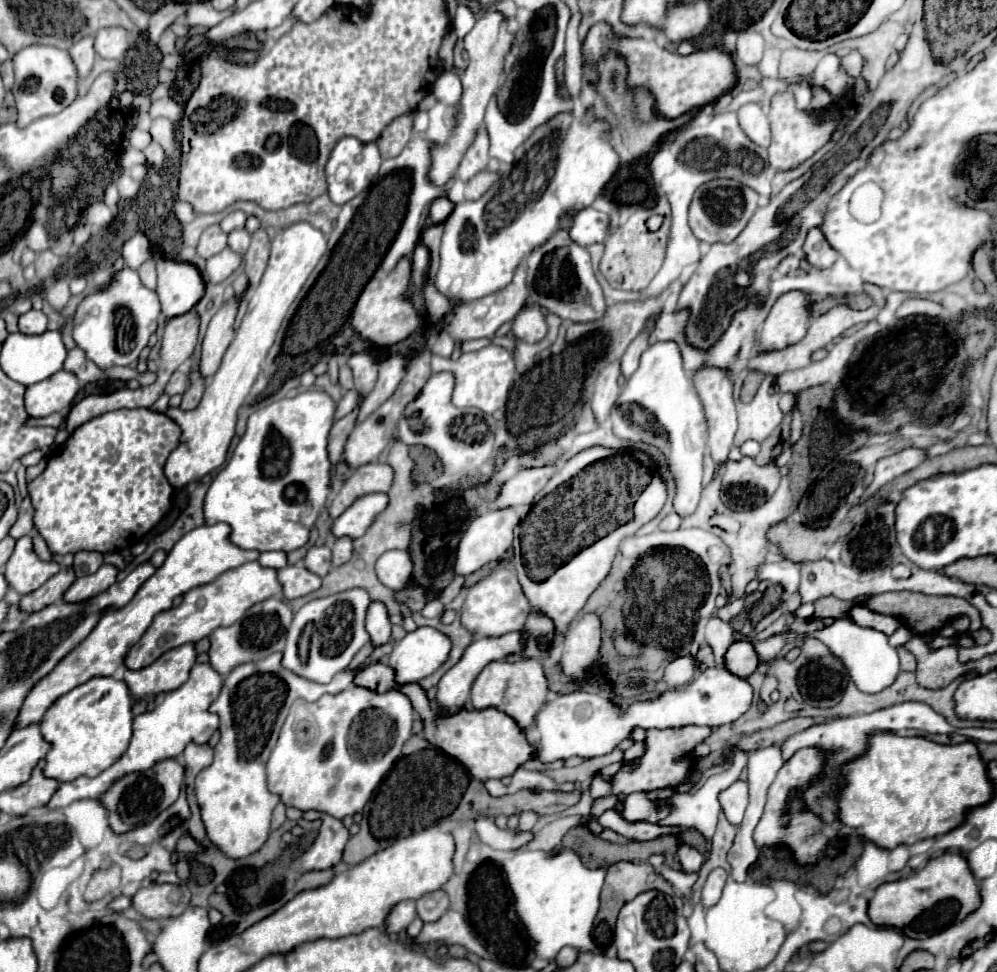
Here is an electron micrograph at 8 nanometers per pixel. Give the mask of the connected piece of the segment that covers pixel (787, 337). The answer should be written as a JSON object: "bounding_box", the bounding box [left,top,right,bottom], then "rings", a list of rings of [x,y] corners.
{"bounding_box":[758,292,810,352],"rings":[[[788,292],[778,298],[764,322],[758,340],[760,352],[774,352],[800,342],[806,334],[806,322],[810,316],[808,304],[804,292]]]}

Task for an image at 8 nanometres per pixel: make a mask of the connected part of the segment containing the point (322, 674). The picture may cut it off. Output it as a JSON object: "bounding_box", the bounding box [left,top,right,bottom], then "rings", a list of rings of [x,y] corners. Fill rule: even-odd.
{"bounding_box":[282,588,370,684],"rings":[[[364,588],[344,590],[304,604],[294,614],[294,620],[288,628],[284,660],[282,660],[284,668],[308,680],[316,680],[320,684],[330,682],[340,670],[350,666],[356,652],[370,640],[364,628],[368,604],[370,604],[370,596]]]}

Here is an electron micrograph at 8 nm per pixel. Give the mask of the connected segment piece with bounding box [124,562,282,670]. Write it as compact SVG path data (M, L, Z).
M246 562L234 570L228 570L228 572L220 574L214 582L192 588L184 596L184 600L178 608L160 612L154 618L154 622L150 624L150 628L144 632L144 636L130 648L124 664L126 664L126 668L140 670L140 668L152 664L156 658L160 658L166 650L182 646L186 642L202 640L202 638L210 636L214 628L230 626L236 620L240 620L254 604L264 602L272 596L280 596L280 594L282 594L282 584L278 582L274 568L260 566L258 562Z

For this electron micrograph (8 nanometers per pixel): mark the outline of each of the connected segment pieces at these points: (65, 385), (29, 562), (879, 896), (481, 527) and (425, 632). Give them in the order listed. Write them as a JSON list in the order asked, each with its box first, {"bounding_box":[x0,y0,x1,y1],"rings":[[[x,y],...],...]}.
[{"bounding_box":[26,370,80,418],"rings":[[[58,370],[50,378],[28,386],[26,392],[26,410],[32,418],[44,418],[52,412],[60,412],[70,408],[76,394],[80,390],[80,382],[74,372]]]},{"bounding_box":[4,536,60,594],"rings":[[[22,536],[16,542],[16,548],[6,562],[4,576],[18,594],[30,594],[36,588],[40,588],[48,578],[52,578],[60,566],[56,562],[44,562],[36,556],[32,548],[32,538]]]},{"bounding_box":[868,852,980,928],"rings":[[[944,852],[936,858],[930,858],[928,864],[908,878],[900,878],[894,882],[880,884],[874,892],[874,898],[868,904],[868,916],[876,926],[892,926],[902,928],[910,924],[922,910],[934,906],[940,900],[954,898],[962,904],[962,918],[978,908],[980,894],[978,884],[968,868],[968,860],[960,852]]]},{"bounding_box":[454,508,520,576],"rings":[[[506,508],[506,510],[490,510],[482,516],[478,516],[468,530],[464,532],[464,536],[458,542],[456,548],[456,562],[454,562],[454,572],[458,576],[468,576],[476,570],[480,570],[482,566],[486,566],[492,560],[498,560],[510,546],[512,546],[512,538],[514,538],[514,528],[520,524],[520,516],[516,512],[516,508]]]},{"bounding_box":[390,628,450,684],"rings":[[[418,628],[408,632],[400,644],[394,644],[390,666],[398,684],[418,682],[436,672],[448,658],[450,640],[436,628]]]}]

